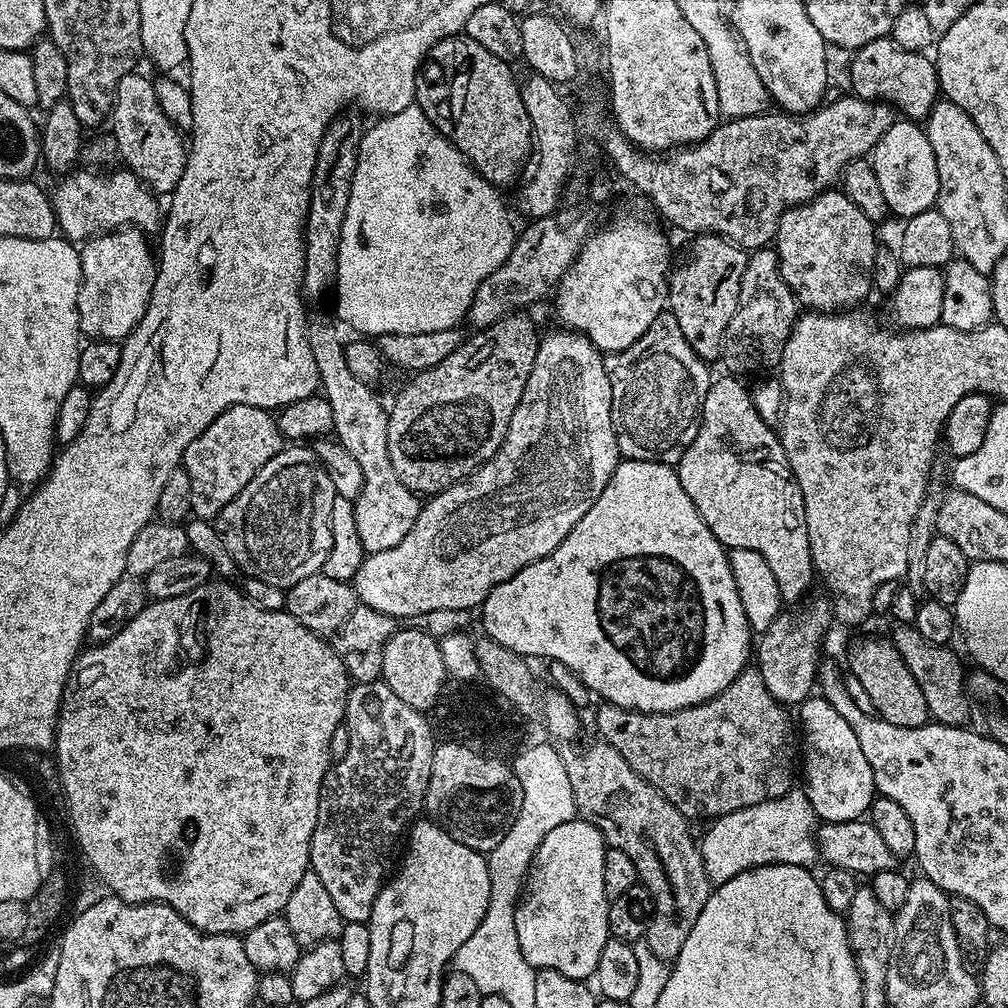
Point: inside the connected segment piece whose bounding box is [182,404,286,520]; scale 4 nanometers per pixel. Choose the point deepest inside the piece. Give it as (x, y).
(220, 462)

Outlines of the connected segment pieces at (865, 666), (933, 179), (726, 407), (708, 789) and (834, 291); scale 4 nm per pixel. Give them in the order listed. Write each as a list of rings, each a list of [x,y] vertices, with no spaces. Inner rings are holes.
[[[887,635],[854,637],[848,644],[848,666],[849,673],[865,687],[875,713],[886,723],[917,728],[929,721],[926,698],[906,662],[902,662],[902,654],[898,654]]]
[[[907,118],[897,119],[886,130],[882,141],[884,157],[878,160],[876,173],[882,182],[882,194],[889,202],[904,200],[924,200],[925,205],[936,203],[938,194],[938,162],[934,162],[934,150],[930,150],[927,131],[919,123]]]
[[[731,374],[723,375],[717,375],[706,390],[706,402],[700,411],[698,434],[682,454],[679,464],[675,465],[678,478],[682,482],[682,490],[690,494],[690,502],[694,502],[698,514],[702,514],[702,522],[710,526],[714,538],[718,538],[718,542],[725,549],[758,550],[758,554],[766,558],[784,601],[803,601],[809,595],[808,587],[814,581],[814,569],[802,490],[792,477],[788,459],[780,445],[780,437],[774,431],[773,425],[767,424],[758,414],[758,410],[754,410],[749,385],[744,385],[747,383],[743,379]]]
[[[755,666],[745,668],[743,672],[738,674],[738,678],[734,678],[734,682],[730,682],[730,686],[726,686],[726,690],[722,690],[714,698],[682,710],[674,710],[673,712],[631,712],[628,708],[614,706],[607,702],[601,703],[599,706],[601,708],[596,712],[596,728],[600,731],[599,739],[603,743],[609,744],[614,750],[618,750],[618,754],[622,754],[622,758],[626,758],[626,762],[634,771],[647,784],[657,788],[690,822],[696,822],[696,820],[711,822],[717,816],[725,816],[734,810],[742,810],[746,806],[754,806],[767,800],[777,800],[779,796],[785,796],[787,792],[793,791],[792,767],[795,764],[797,767],[798,764],[798,728],[793,717],[792,720],[788,717],[789,709],[785,705],[779,704],[774,698],[774,694],[770,694],[770,690],[766,690],[766,682],[762,682],[762,674],[759,668]]]
[[[829,190],[794,208],[786,208],[776,222],[774,247],[780,259],[780,273],[796,295],[797,301],[805,309],[814,312],[846,312],[855,309],[868,292],[873,291],[871,268],[874,266],[874,254],[878,245],[877,225],[842,190]]]

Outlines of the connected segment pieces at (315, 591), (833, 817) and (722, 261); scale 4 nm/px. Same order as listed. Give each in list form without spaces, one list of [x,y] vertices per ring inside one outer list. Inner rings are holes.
[[[322,574],[302,578],[302,582],[294,582],[294,586],[287,589],[286,610],[291,616],[298,618],[298,622],[302,622],[306,630],[318,634],[333,648],[338,658],[342,658],[349,677],[355,683],[374,683],[381,679],[382,650],[386,650],[386,642],[392,637],[393,632],[397,631],[398,624],[393,617],[374,610],[374,606],[366,606],[366,602],[362,602],[362,598],[358,598],[358,594],[352,589],[351,583],[326,578]]]
[[[822,698],[805,700],[798,712],[798,724],[802,729],[803,787],[810,798],[810,806],[814,806],[817,817],[824,822],[861,819],[871,809],[877,791],[874,774],[870,774],[870,766],[862,754],[862,746],[858,746],[854,730],[850,730],[846,718]]]
[[[700,234],[684,252],[684,257],[675,261],[668,274],[667,311],[678,318],[686,342],[705,362],[720,360],[724,345],[724,331],[734,318],[738,306],[738,290],[742,286],[742,270],[746,270],[749,253],[731,242],[725,236]]]

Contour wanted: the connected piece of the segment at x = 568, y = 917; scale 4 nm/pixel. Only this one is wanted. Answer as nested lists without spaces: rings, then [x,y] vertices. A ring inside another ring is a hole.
[[[573,818],[554,826],[550,834],[542,838],[538,850],[532,855],[532,864],[524,877],[522,895],[516,905],[514,926],[518,930],[518,946],[522,946],[522,958],[537,970],[558,970],[566,978],[585,982],[596,975],[598,958],[602,958],[602,946],[608,935],[608,896],[602,886],[602,862],[604,861],[604,836],[593,824]]]

